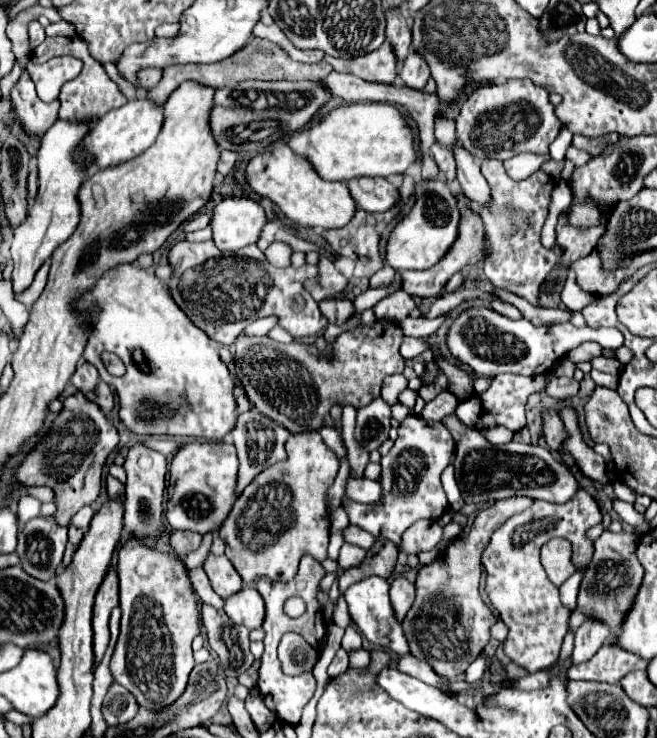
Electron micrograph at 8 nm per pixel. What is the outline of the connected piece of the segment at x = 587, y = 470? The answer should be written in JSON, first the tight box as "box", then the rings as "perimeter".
{"box":[561,408,609,486],"perimeter":[[[565,408],[561,414],[561,420],[565,424],[565,430],[569,434],[569,440],[563,444],[563,452],[573,454],[575,462],[579,464],[579,468],[583,470],[585,476],[589,476],[591,480],[607,486],[609,478],[607,478],[607,462],[603,460],[603,456],[595,454],[581,438],[579,426],[577,426],[577,414],[573,408]]]}

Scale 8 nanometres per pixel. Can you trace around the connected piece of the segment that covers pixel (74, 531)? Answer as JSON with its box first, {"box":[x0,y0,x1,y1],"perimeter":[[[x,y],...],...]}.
{"box":[63,526,83,566],"perimeter":[[[69,526],[69,544],[67,544],[67,550],[65,550],[65,556],[63,556],[63,566],[69,566],[81,538],[83,538],[83,530],[75,528],[75,526]]]}

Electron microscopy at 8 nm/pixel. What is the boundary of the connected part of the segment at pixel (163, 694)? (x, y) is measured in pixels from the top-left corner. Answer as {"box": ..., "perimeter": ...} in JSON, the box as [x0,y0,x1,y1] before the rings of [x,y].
{"box":[111,540,199,710],"perimeter":[[[131,540],[119,550],[117,574],[123,618],[111,674],[141,706],[157,710],[175,702],[187,686],[195,666],[191,642],[199,634],[199,606],[185,568],[173,554],[143,548],[141,542]]]}

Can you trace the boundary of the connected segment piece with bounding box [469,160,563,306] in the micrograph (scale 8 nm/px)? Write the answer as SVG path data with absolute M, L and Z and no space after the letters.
M483 160L483 176L491 188L491 202L469 208L481 216L485 228L485 276L497 288L527 298L537 306L541 282L563 256L563 248L559 244L553 248L545 248L541 244L541 228L549 214L555 180L545 172L535 172L525 180L513 180L505 172L501 160Z

